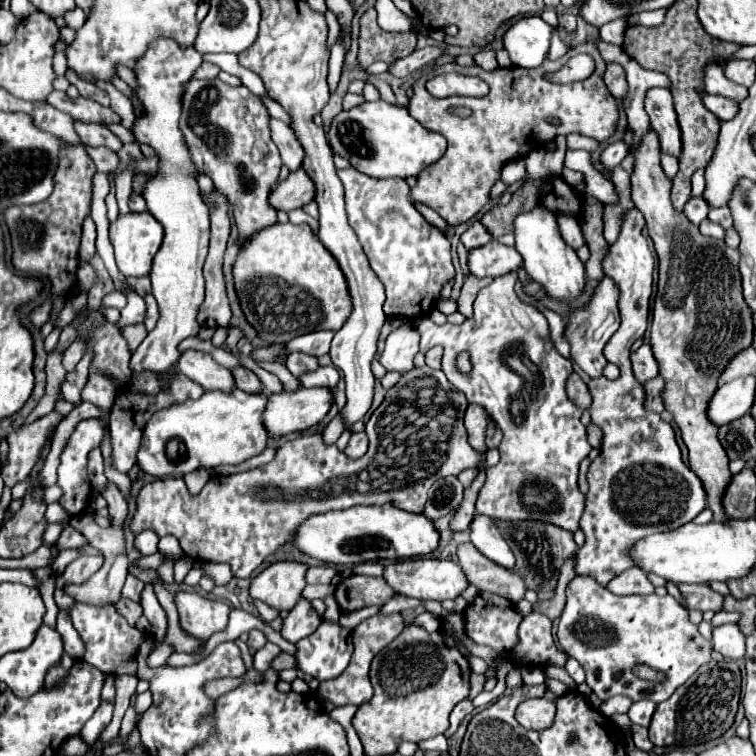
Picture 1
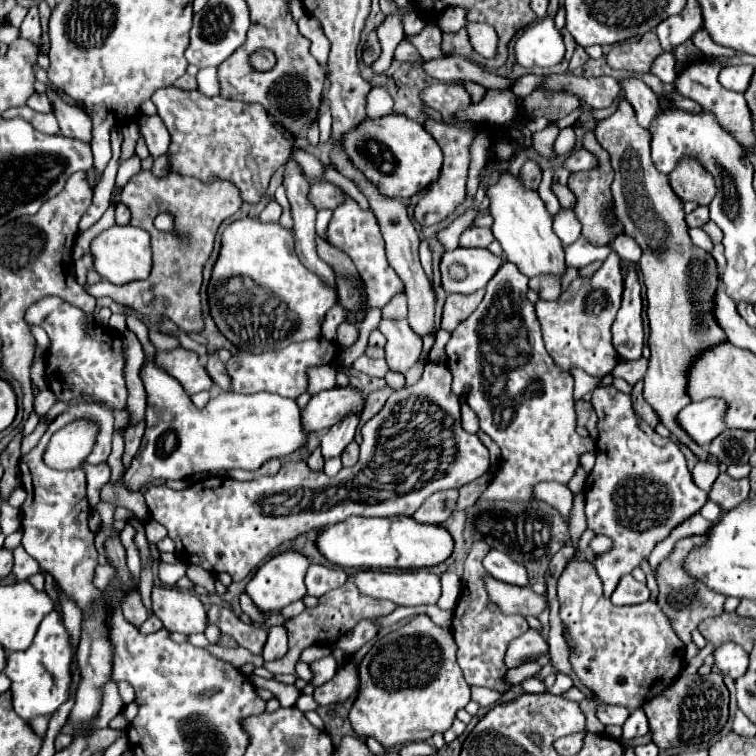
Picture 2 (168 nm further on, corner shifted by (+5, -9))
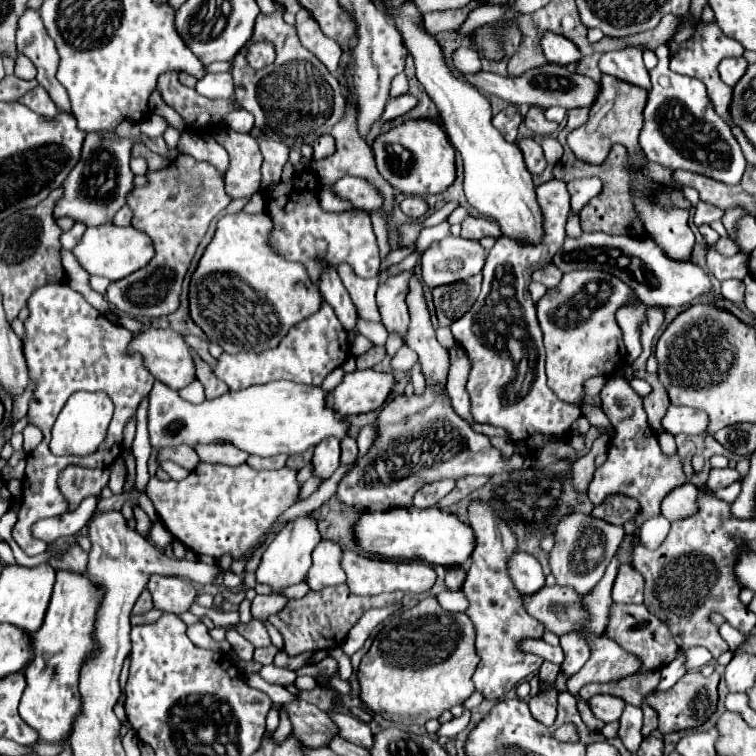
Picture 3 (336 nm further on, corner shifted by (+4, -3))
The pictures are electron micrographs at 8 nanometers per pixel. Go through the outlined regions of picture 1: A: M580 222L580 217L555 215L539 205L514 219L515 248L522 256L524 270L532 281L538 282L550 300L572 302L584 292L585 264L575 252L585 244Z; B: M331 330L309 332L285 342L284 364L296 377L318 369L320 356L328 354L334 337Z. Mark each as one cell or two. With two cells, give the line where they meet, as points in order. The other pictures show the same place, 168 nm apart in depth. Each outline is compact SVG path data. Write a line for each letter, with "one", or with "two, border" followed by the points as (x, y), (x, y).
A: two, border (556, 215), (559, 233), (574, 251)
B: two, border (285, 356), (292, 351), (298, 350), (310, 353), (318, 358)

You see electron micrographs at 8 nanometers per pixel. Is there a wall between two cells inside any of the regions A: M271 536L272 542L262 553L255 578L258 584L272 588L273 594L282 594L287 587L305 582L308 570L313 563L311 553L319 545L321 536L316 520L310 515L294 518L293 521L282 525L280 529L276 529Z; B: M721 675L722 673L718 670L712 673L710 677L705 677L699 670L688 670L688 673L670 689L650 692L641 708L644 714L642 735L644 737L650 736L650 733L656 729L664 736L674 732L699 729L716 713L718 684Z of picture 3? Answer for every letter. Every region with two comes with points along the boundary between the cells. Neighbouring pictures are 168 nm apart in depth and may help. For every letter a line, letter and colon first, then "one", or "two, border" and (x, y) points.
A: one
B: two, border (645, 701), (657, 715), (657, 728)

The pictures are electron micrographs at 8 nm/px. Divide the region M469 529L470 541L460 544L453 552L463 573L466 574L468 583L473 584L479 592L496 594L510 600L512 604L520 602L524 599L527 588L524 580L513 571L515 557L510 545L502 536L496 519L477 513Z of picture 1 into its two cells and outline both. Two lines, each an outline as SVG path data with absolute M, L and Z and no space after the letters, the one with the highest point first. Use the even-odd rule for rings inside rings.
M477 513L475 518L472 519L470 523L470 542L478 549L478 553L484 555L488 560L495 562L498 566L502 568L513 569L515 566L515 557L510 545L507 544L506 540L502 536L498 525L496 524L496 519L487 517L485 514Z
M470 541L457 546L453 554L468 583L473 584L479 592L496 594L512 604L524 599L527 590L524 580L513 569L502 568L479 554Z

